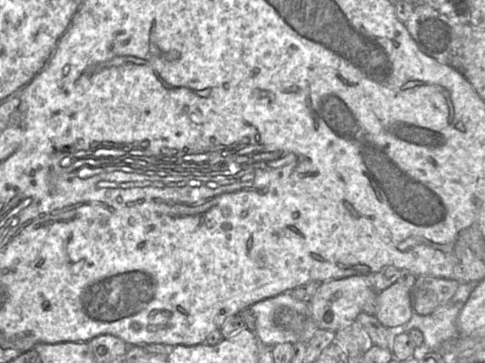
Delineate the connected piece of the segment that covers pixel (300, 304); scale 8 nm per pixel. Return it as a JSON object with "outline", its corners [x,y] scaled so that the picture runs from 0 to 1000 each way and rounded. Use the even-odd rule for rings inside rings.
{"outline":[[[596,804],[528,832],[487,865],[497,865],[507,904],[524,917],[530,937],[553,953],[590,942],[631,945],[658,912],[641,871],[639,835],[608,824]],[[573,848],[596,848],[616,862],[623,912],[606,915],[571,895],[567,857]]]}

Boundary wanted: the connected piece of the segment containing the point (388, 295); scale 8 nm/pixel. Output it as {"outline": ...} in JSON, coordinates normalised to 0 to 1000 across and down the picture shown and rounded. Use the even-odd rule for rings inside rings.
{"outline":[[[819,774],[779,810],[775,876],[798,904],[827,898],[849,873],[845,796]]]}

